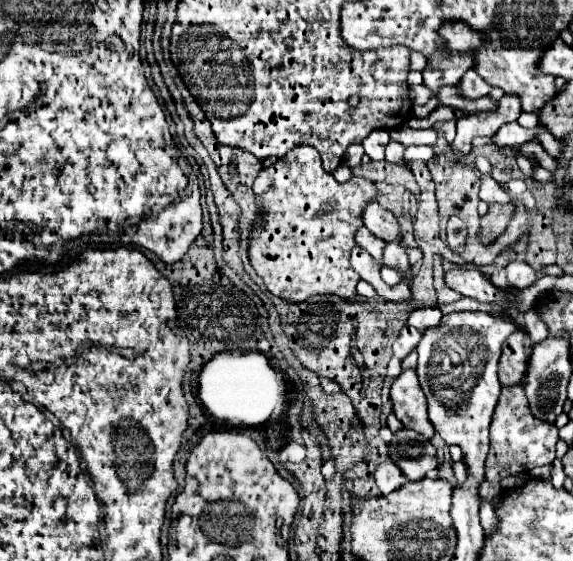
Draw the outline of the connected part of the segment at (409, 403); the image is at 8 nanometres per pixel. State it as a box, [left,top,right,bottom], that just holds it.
[391,370,435,440]

